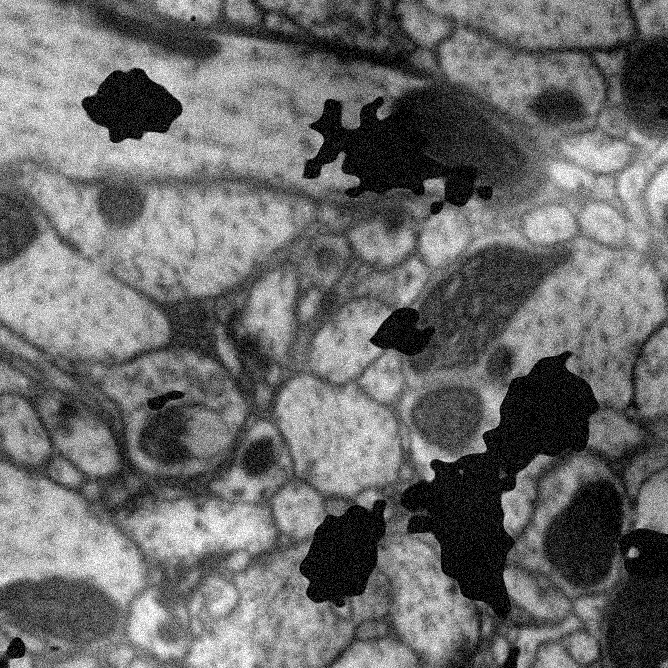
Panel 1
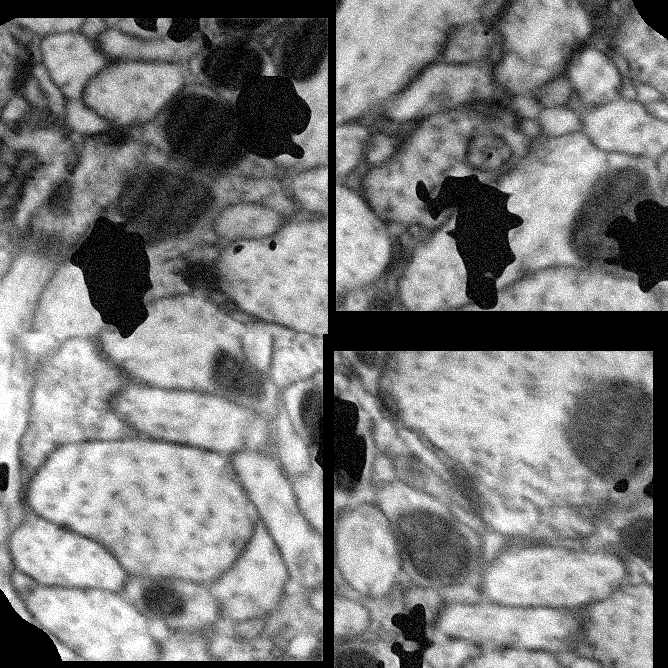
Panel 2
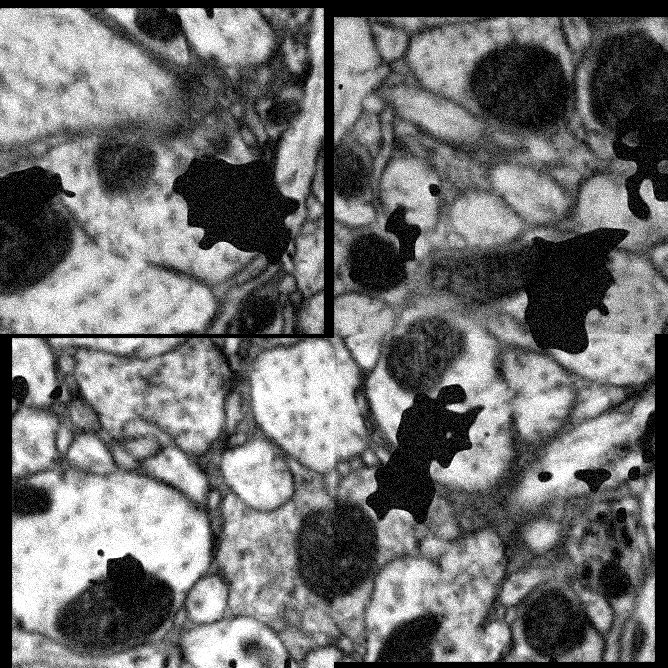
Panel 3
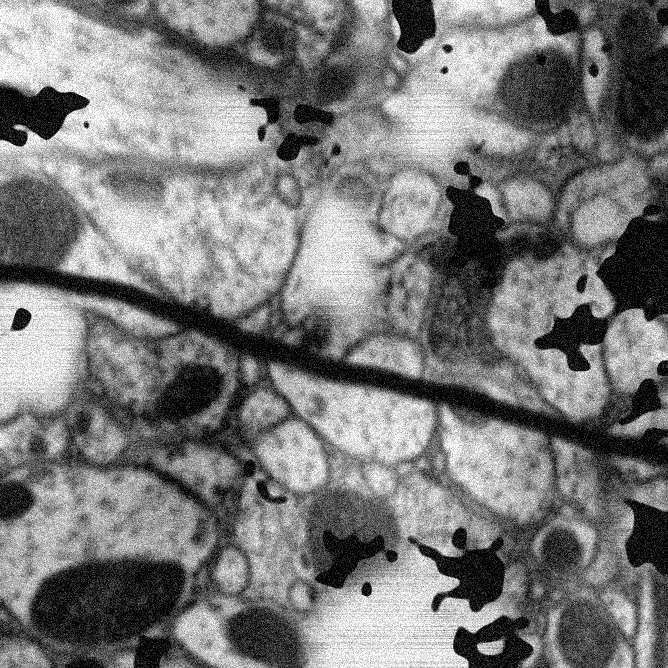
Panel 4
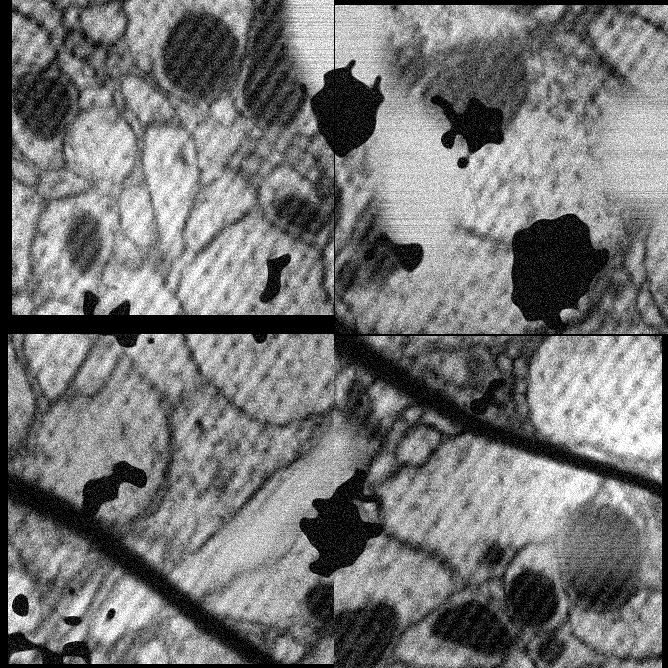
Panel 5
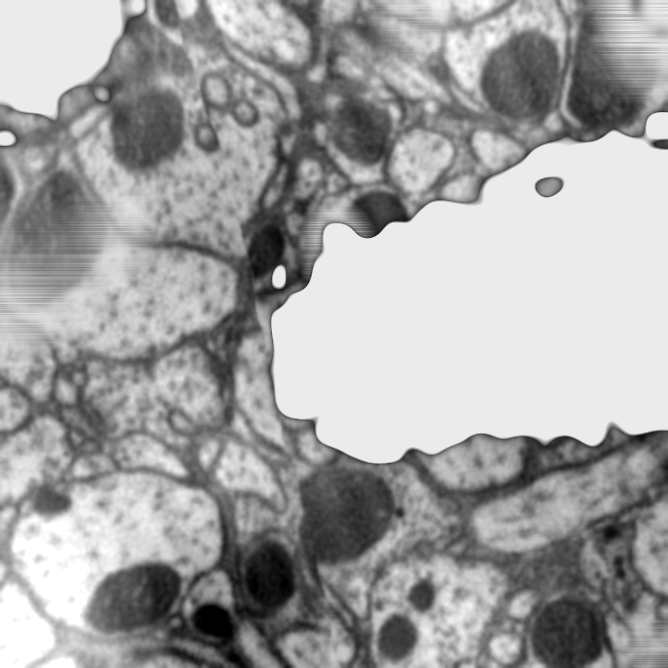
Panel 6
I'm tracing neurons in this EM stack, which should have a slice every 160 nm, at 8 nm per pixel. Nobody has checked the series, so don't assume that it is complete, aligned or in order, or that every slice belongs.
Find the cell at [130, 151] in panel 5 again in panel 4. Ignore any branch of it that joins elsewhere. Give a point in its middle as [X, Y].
[410, 207]

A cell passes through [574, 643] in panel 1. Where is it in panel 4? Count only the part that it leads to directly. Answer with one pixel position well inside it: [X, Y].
[623, 609]

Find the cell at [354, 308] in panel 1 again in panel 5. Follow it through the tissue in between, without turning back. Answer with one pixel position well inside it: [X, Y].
[56, 350]

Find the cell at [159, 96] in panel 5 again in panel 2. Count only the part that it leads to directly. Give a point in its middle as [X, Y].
[342, 618]

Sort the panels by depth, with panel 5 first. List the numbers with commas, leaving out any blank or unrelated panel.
5, 2, 6, 3, 4, 1

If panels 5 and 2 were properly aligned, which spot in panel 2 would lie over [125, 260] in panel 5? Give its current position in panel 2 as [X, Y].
[292, 449]

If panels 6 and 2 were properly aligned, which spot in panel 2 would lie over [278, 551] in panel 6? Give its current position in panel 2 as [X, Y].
[220, 151]

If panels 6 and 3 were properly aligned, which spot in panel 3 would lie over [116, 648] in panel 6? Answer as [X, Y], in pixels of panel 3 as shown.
[114, 654]

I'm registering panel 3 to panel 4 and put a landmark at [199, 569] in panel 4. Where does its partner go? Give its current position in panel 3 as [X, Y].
[183, 590]

